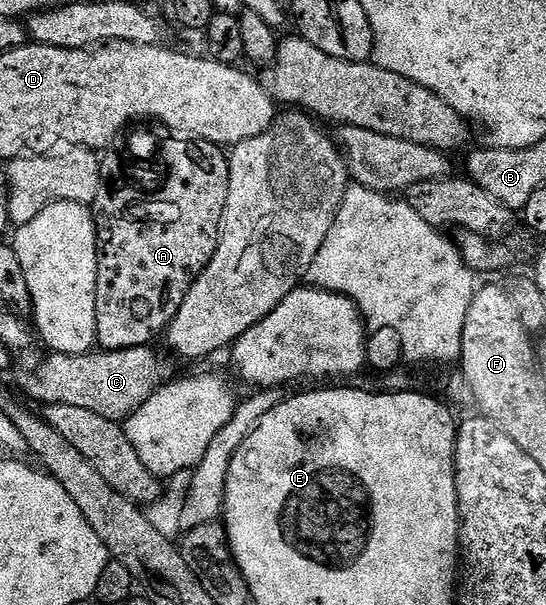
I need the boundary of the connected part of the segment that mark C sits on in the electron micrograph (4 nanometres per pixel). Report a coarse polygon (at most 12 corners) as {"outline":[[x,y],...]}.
{"outline":[[155,347],[52,352],[29,401],[127,421],[172,368]]}

